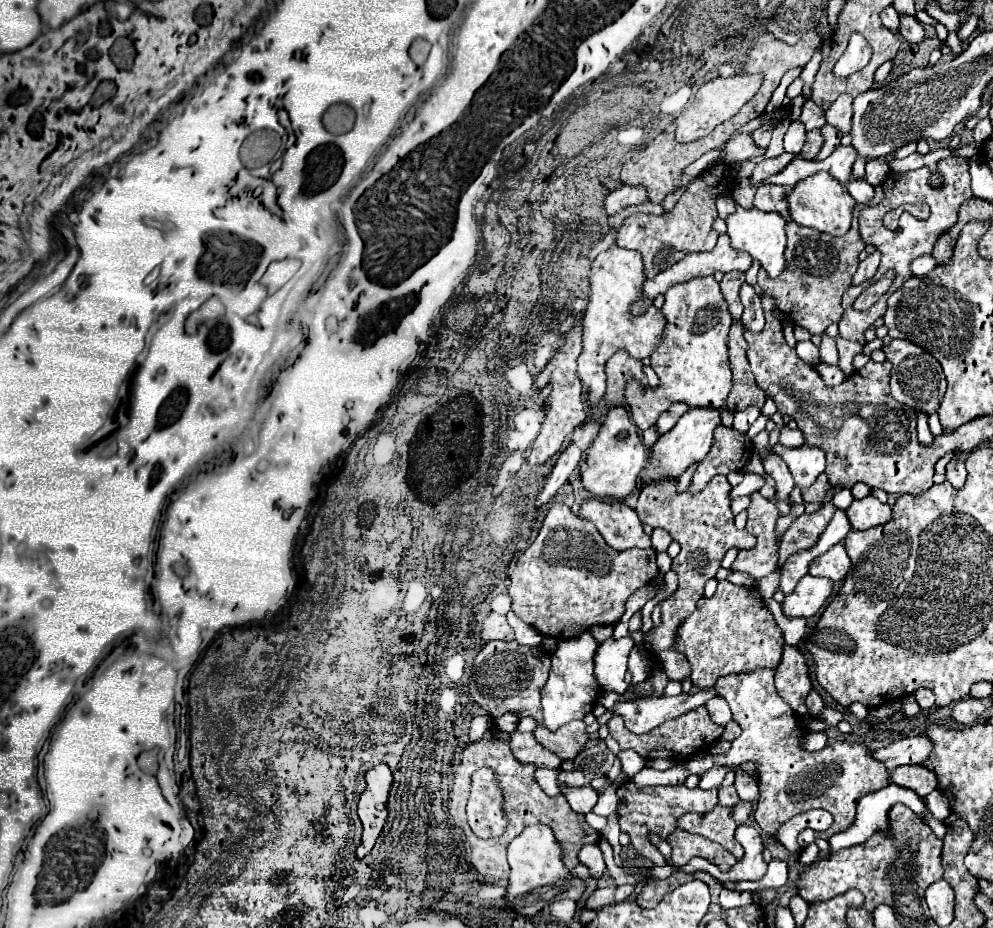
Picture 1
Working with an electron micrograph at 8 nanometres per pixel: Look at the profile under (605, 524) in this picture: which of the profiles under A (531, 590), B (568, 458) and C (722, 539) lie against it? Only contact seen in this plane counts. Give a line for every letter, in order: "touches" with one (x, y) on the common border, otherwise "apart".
A: touches (603, 536)
B: apart
C: touches (638, 517)

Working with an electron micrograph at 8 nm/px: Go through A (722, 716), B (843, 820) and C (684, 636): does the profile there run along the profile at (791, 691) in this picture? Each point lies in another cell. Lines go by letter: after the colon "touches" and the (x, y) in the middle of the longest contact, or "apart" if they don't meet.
A: apart
B: touches (782, 697)
C: touches (782, 656)

